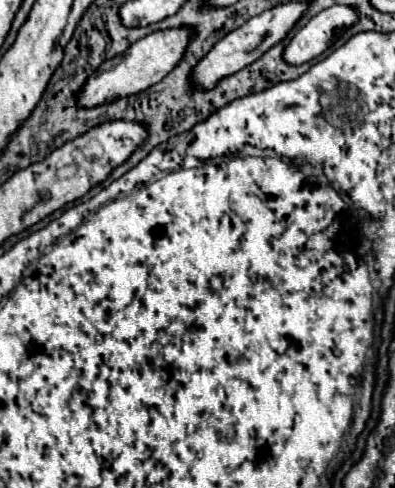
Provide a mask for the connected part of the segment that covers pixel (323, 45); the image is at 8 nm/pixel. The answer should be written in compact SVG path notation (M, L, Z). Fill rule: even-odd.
M331 6L319 12L289 40L283 50L283 60L291 66L299 66L317 58L353 22L357 22L357 10L351 6Z

